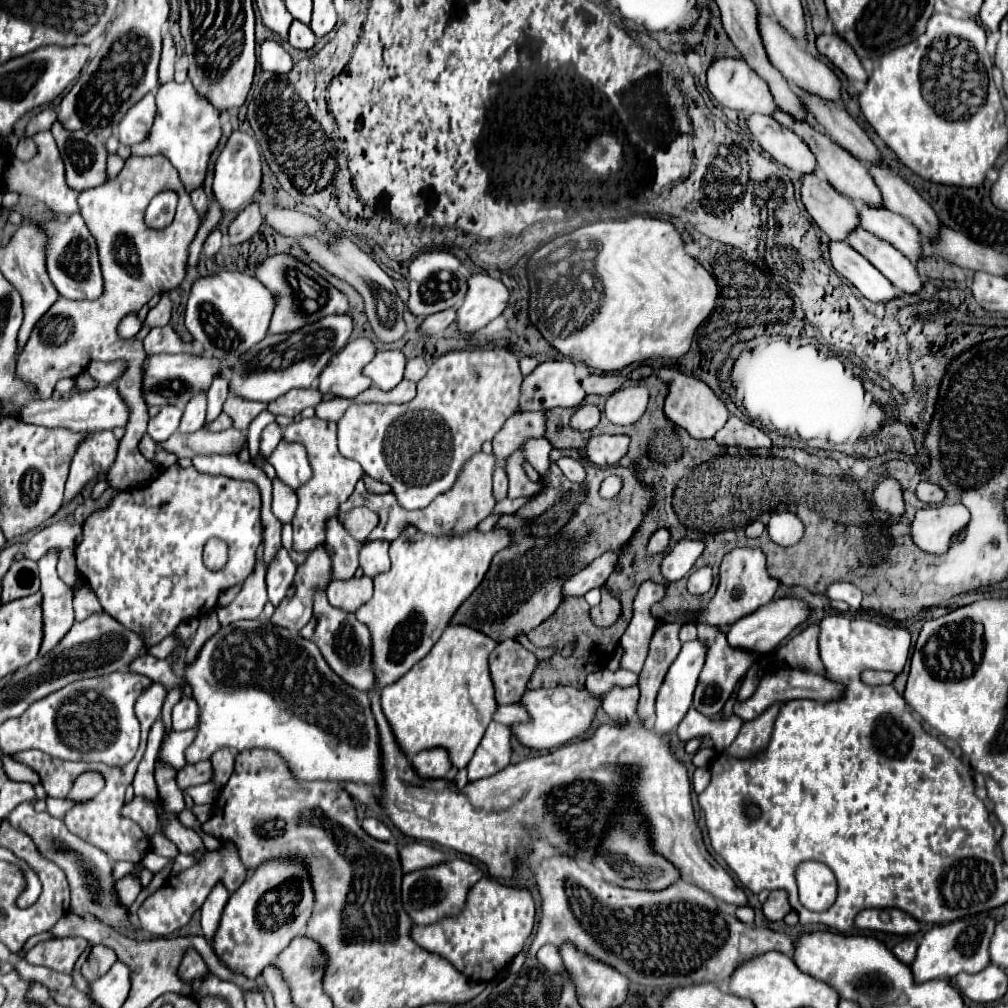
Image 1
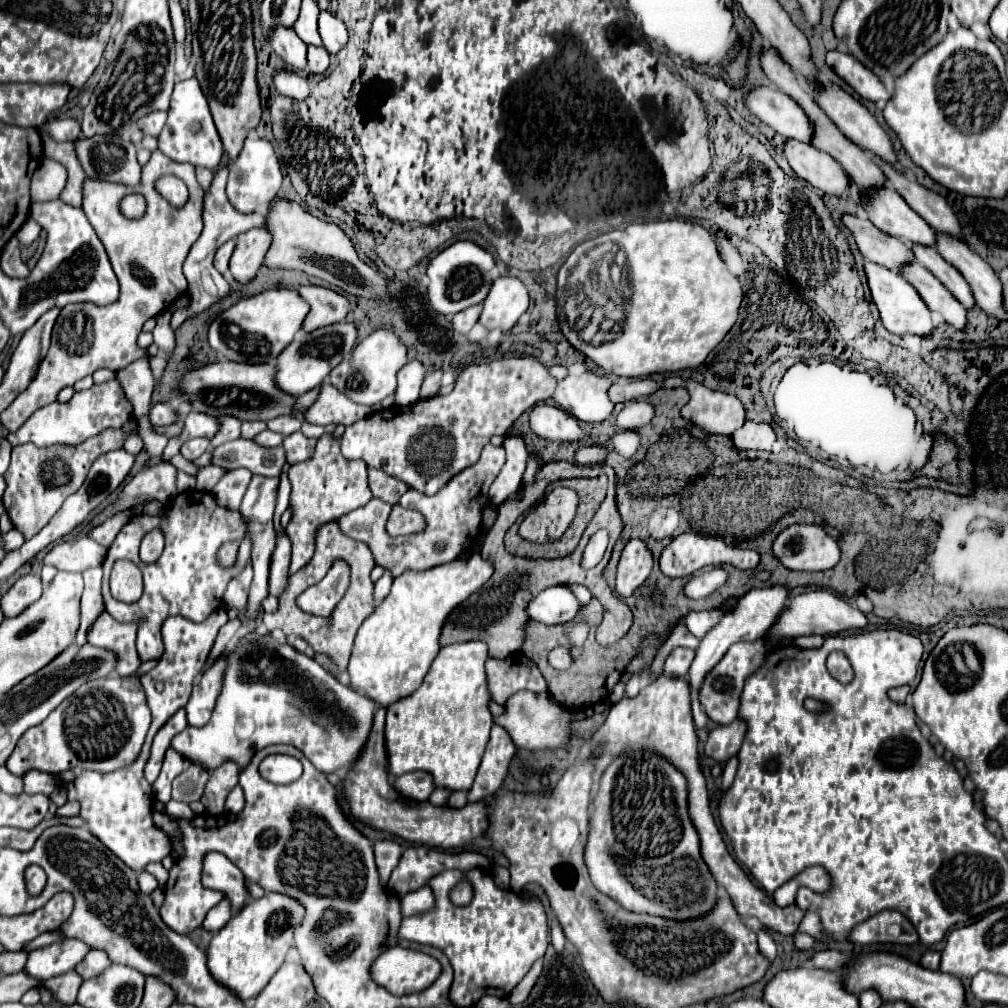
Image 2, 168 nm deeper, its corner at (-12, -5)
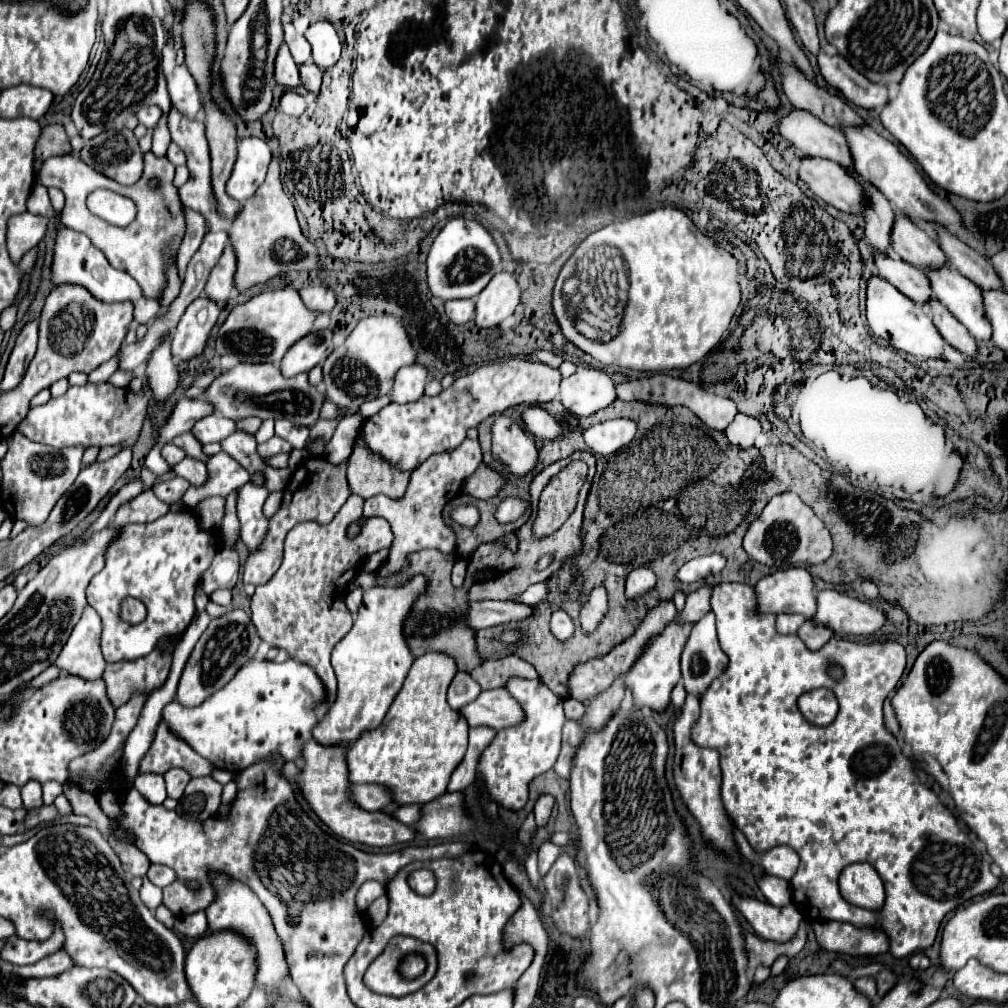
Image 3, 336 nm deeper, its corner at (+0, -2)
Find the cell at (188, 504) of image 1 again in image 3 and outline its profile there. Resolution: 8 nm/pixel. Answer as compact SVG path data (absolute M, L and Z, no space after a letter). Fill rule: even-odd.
M180 509L176 513L168 511L164 517L152 523L146 523L146 525L130 523L116 535L116 539L108 545L104 553L106 567L98 575L92 577L86 589L88 605L94 607L102 619L102 655L108 663L146 657L148 653L154 651L158 637L162 637L162 633L184 633L186 631L186 627L190 625L196 613L194 593L200 585L202 575L206 573L214 555L218 553L216 541L218 541L218 535L214 531L204 531L192 509ZM128 595L140 599L148 609L148 615L140 625L126 625L116 617L120 611L120 601Z

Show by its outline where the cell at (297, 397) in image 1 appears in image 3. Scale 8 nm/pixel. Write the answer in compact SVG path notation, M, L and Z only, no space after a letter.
M324 399L320 419L338 419L338 417L340 417L340 407L334 405L330 399Z

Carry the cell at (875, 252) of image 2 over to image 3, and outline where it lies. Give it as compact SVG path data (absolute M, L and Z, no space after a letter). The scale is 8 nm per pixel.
M872 249L874 253L874 265L886 281L890 281L898 291L902 291L906 297L910 297L916 303L924 303L932 299L928 277L922 273L922 269L916 269L914 265L894 259L892 255L886 255L882 251Z

